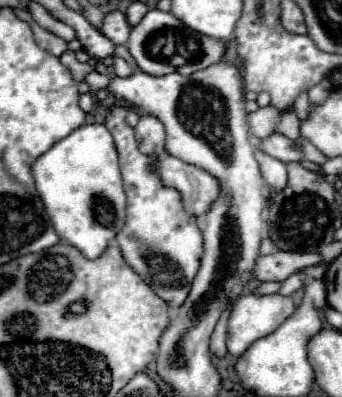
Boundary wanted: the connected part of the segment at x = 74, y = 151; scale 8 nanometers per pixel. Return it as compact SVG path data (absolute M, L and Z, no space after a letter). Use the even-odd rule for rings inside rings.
M103 123L77 127L35 159L31 175L59 239L97 259L125 223L123 179L109 129Z

